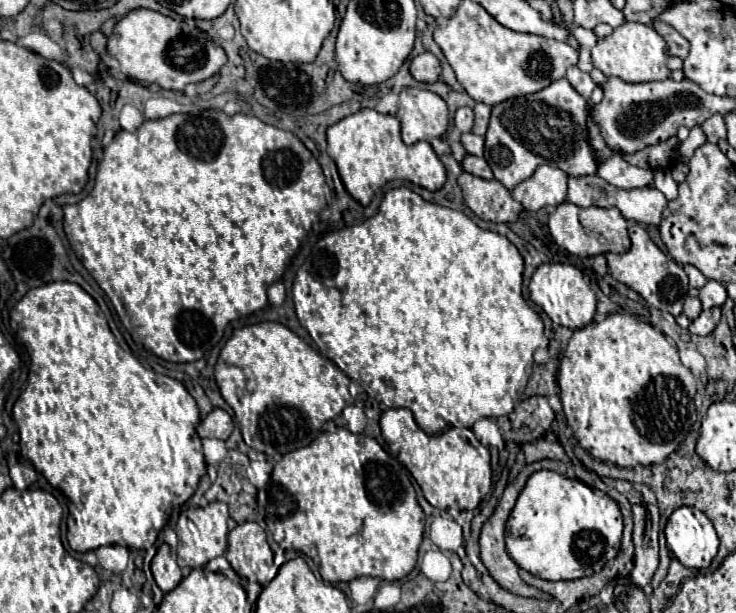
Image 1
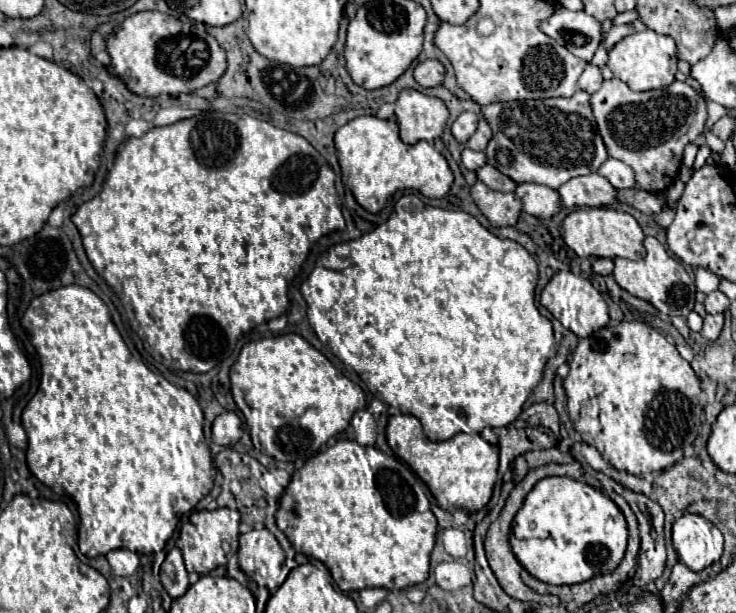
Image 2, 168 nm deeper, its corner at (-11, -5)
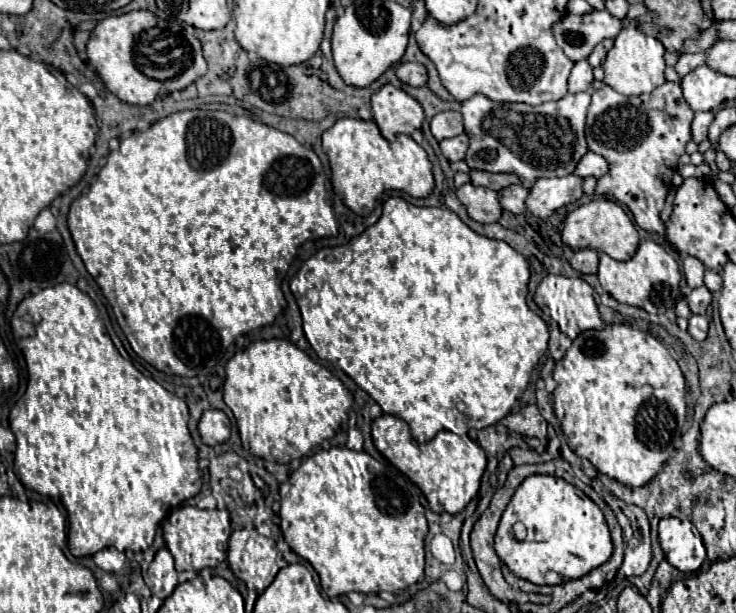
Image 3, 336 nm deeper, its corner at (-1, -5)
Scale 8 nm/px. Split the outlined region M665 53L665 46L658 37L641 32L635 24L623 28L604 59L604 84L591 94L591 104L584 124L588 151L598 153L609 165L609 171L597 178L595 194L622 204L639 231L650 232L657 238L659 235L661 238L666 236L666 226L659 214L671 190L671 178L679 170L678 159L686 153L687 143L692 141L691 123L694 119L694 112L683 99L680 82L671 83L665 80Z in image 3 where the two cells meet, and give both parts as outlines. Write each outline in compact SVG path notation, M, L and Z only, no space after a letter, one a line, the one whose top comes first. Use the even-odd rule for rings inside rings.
M629 24L623 28L614 39L613 47L608 51L606 59L602 64L604 71L604 84L610 85L621 95L639 96L651 94L655 88L660 87L665 80L665 59L666 53L663 42L638 30L637 25Z
M666 81L651 94L639 96L621 95L606 84L591 94L584 124L588 151L598 153L609 165L609 171L597 178L595 194L622 204L639 231L650 232L657 238L666 236L666 226L659 214L671 190L671 178L679 170L678 159L692 141L693 119L694 112L683 99L680 82Z

